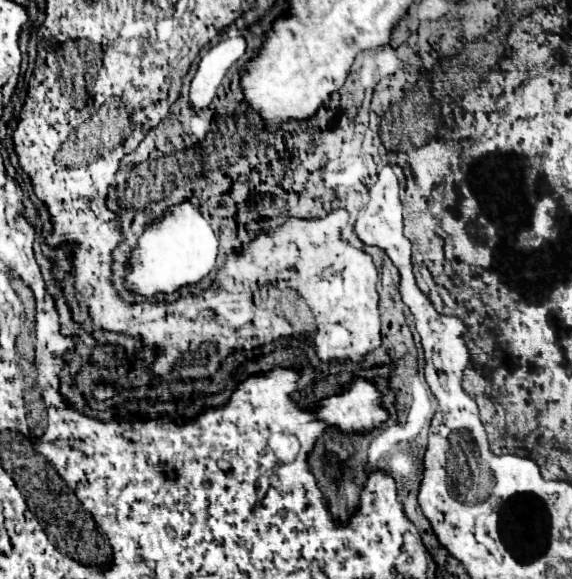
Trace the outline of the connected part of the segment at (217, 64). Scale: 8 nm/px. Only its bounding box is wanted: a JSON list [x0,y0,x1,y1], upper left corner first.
[190,37,246,109]

